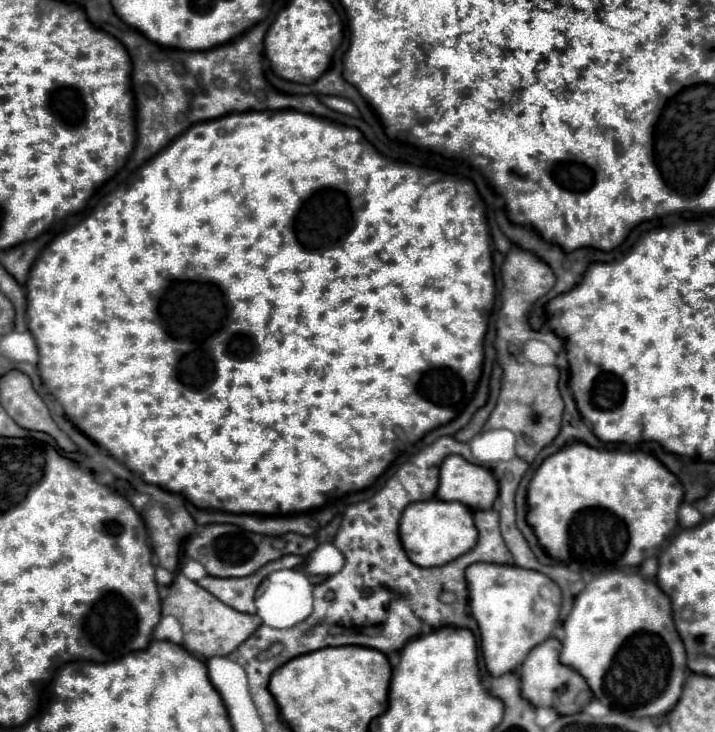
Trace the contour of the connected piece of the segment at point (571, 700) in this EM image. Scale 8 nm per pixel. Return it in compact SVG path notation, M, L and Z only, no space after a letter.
M548 638L540 646L532 648L528 658L520 666L520 690L524 698L528 698L528 702L532 702L534 706L552 706L558 714L576 714L592 700L592 692L576 670L560 664L558 656L560 642L556 638Z

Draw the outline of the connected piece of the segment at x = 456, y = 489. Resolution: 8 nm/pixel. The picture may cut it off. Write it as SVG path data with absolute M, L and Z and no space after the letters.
M448 456L440 466L436 498L442 502L464 502L472 510L490 510L498 486L490 470L466 462L462 456Z

